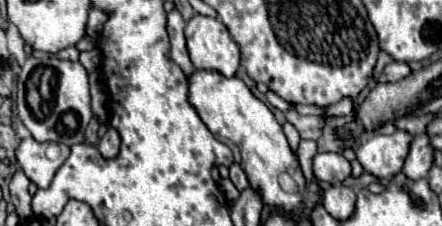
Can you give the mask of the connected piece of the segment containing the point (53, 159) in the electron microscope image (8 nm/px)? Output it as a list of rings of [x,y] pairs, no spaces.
[[[32,136],[24,138],[16,148],[16,160],[24,174],[38,186],[48,188],[56,170],[66,162],[70,148],[58,142],[36,142]]]

